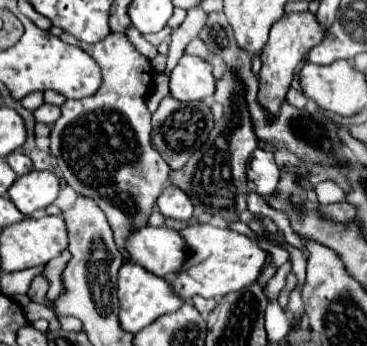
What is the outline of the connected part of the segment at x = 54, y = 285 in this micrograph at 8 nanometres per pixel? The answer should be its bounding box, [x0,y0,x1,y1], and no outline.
[44,250,71,300]

